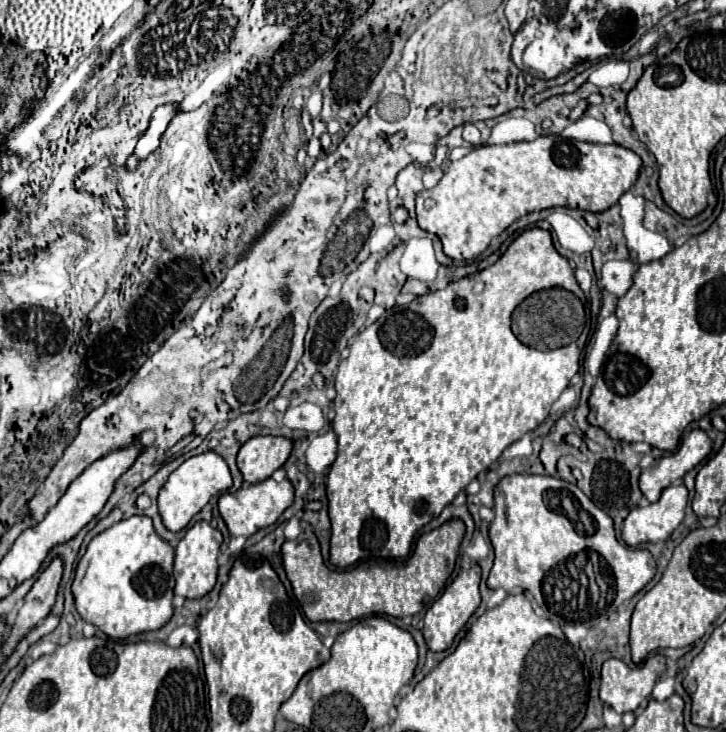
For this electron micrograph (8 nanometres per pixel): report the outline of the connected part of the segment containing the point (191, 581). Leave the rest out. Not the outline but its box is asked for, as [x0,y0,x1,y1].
[173,522,223,600]

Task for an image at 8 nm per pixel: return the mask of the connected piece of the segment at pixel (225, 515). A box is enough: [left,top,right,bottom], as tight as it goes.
[217,478,293,538]

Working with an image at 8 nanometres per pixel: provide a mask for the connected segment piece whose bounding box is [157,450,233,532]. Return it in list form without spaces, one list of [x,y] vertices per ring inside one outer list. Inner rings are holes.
[[[213,450],[185,460],[185,462],[167,478],[167,482],[165,482],[163,488],[159,490],[157,506],[159,506],[159,514],[161,514],[161,520],[163,520],[165,528],[171,530],[171,532],[183,530],[183,528],[189,524],[189,520],[191,520],[213,496],[217,496],[217,494],[225,492],[227,488],[231,488],[231,484],[233,484],[233,480],[231,480],[231,474],[229,474],[229,468],[227,468],[225,460],[223,460],[219,454],[215,454]]]

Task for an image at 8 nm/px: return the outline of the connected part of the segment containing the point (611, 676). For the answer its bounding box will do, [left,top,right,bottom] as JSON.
[601,656,665,712]

